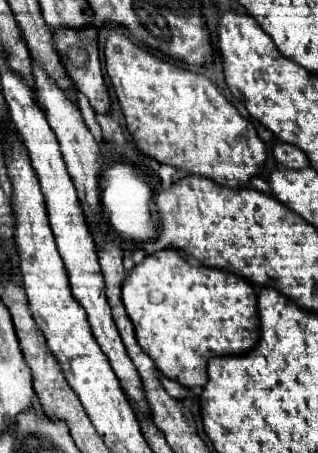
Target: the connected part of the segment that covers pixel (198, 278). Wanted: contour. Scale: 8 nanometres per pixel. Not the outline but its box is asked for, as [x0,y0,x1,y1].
[122,249,260,389]

